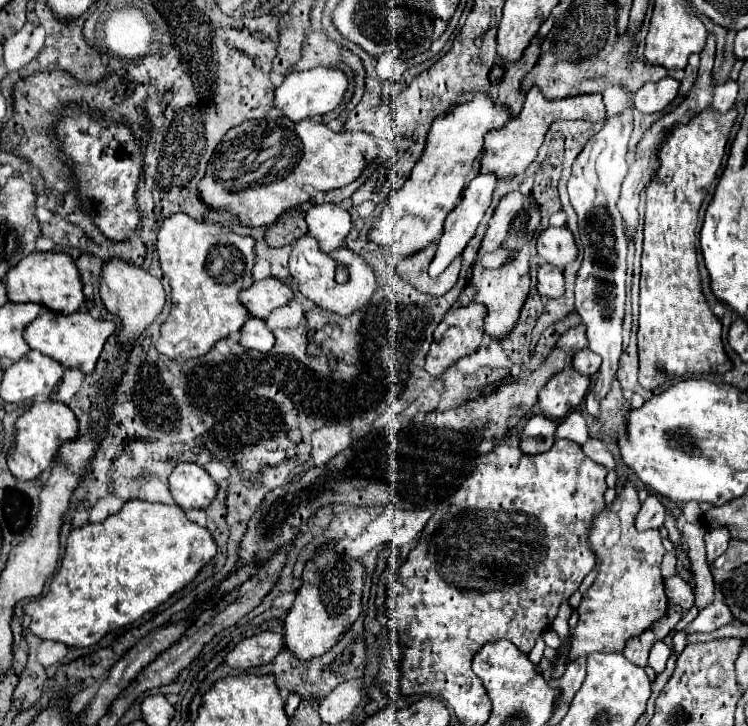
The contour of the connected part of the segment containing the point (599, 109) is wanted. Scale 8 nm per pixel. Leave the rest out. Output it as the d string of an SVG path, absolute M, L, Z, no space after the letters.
M532 86L526 92L526 102L524 108L518 116L510 118L502 128L490 130L486 134L486 144L484 144L484 154L482 154L482 170L480 172L494 172L498 178L506 178L510 174L520 174L524 172L530 162L536 158L544 134L548 132L550 124L556 120L588 120L588 122L600 122L604 120L604 104L602 104L602 94L580 94L580 96L570 96L562 100L546 100L542 92Z

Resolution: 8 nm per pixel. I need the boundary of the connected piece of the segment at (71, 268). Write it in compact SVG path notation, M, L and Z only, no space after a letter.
M34 252L20 260L6 274L8 298L10 302L38 302L52 312L74 314L84 304L84 284L80 280L80 272L66 252Z

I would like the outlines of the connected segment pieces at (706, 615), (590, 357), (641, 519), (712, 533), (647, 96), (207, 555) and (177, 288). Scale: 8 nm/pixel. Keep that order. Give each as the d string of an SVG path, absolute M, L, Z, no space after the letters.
M716 600L710 606L706 606L682 632L684 634L694 634L694 632L712 632L722 628L724 624L730 624L732 612L728 610L728 606L724 606L724 602Z
M588 348L576 350L576 354L572 356L572 368L580 374L594 376L596 370L600 368L600 356L592 354L592 350L588 350Z
M650 494L644 502L642 502L642 508L636 516L636 528L638 530L650 530L650 528L660 528L662 522L664 522L664 516L666 516L666 510L662 506L662 502Z
M712 526L706 532L706 562L708 566L714 564L714 560L728 548L730 534L722 526Z
M666 76L658 82L646 82L634 94L634 108L642 114L654 114L664 110L678 96L680 82L672 76Z
M192 462L178 464L168 482L178 506L128 500L118 514L104 522L70 532L62 566L54 574L50 590L24 604L24 612L32 618L30 630L38 638L78 648L98 644L110 630L126 626L166 602L216 556L218 546L212 534L190 522L184 510L210 506L218 484L202 466Z
M174 214L164 220L156 244L162 272L172 286L172 310L156 344L164 356L172 360L204 356L218 340L244 326L248 310L240 304L238 292L254 282L254 244L252 236L240 236L222 224L200 222L188 214Z

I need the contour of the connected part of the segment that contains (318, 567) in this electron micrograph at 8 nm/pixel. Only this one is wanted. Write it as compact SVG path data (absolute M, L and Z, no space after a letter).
M324 548L314 562L306 564L294 606L284 618L284 644L298 660L312 660L326 654L340 636L350 630L362 612L360 598L364 576L366 570L360 562L346 560L340 552L330 548Z

